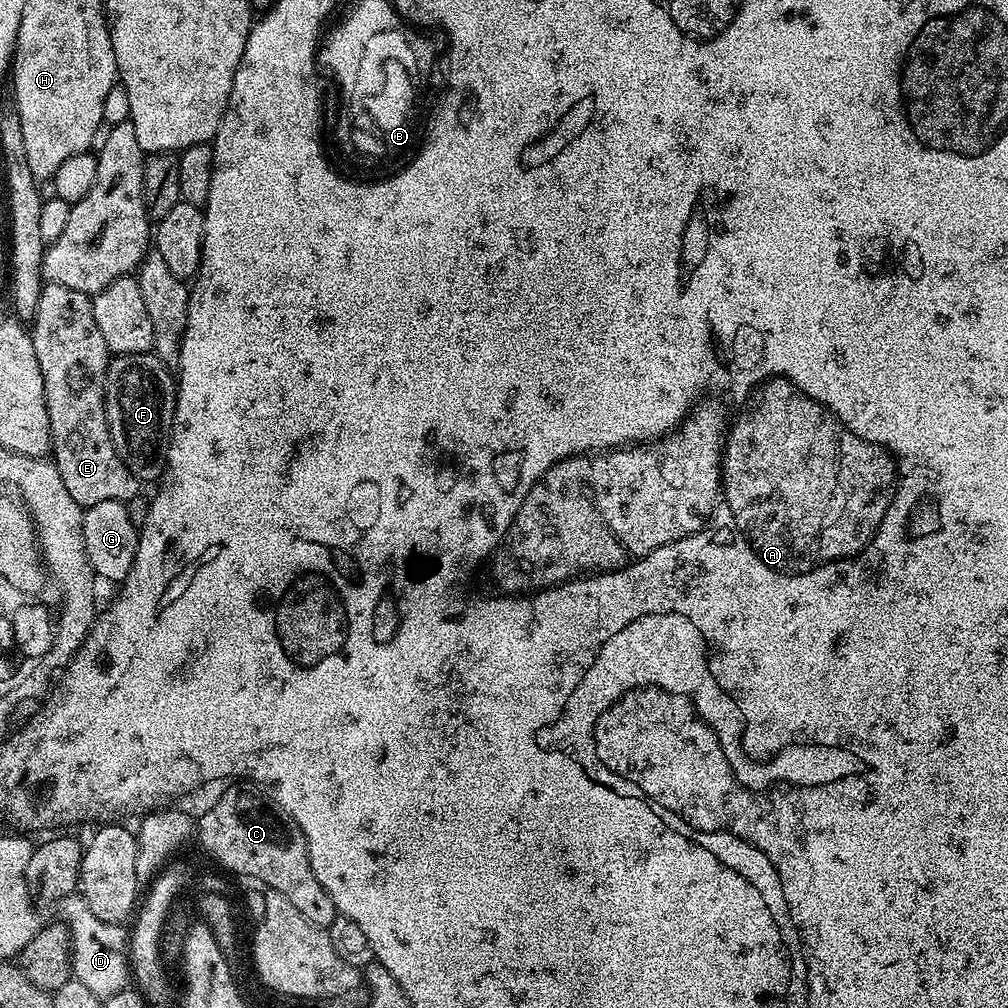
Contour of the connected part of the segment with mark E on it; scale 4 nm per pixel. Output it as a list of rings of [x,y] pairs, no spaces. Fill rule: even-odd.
[[[45,283],[40,291],[36,312],[30,321],[30,331],[34,342],[34,354],[38,354],[38,370],[42,370],[42,382],[46,390],[46,410],[50,414],[52,431],[51,459],[58,474],[62,474],[62,483],[70,493],[70,498],[85,509],[98,506],[98,502],[123,500],[141,495],[142,484],[124,465],[118,450],[112,441],[108,429],[108,419],[104,409],[104,379],[108,373],[110,353],[98,322],[94,322],[92,296],[87,292],[70,290],[70,286]]]

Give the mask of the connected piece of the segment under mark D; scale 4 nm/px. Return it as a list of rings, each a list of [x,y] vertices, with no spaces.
[[[79,894],[65,896],[63,923],[68,925],[68,935],[72,938],[72,976],[82,986],[87,986],[101,998],[113,996],[129,987],[129,929],[124,924],[102,922],[90,914],[84,897]]]

